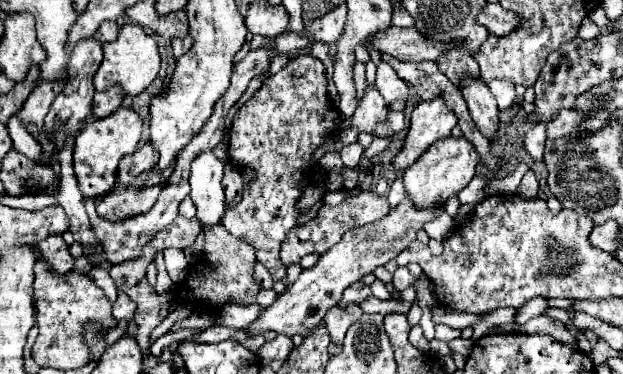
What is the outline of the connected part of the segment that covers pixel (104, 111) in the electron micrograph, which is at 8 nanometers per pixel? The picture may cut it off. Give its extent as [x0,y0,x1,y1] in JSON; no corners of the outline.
[94,84,122,118]

